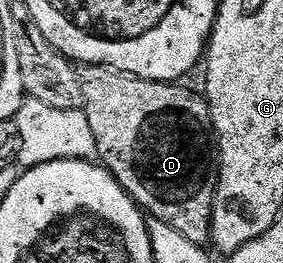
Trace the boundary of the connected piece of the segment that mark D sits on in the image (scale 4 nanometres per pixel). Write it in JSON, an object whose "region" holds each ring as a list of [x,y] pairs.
{"region":[[[81,63],[75,67],[75,73],[83,90],[81,110],[97,141],[95,154],[98,162],[107,168],[107,172],[127,190],[150,218],[165,221],[165,225],[173,225],[173,229],[189,237],[189,241],[200,245],[210,244],[215,190],[219,184],[219,161],[215,126],[206,98],[200,92],[198,95],[182,87],[184,84],[179,81],[162,83],[152,79],[138,79],[136,75],[105,65]]]}

